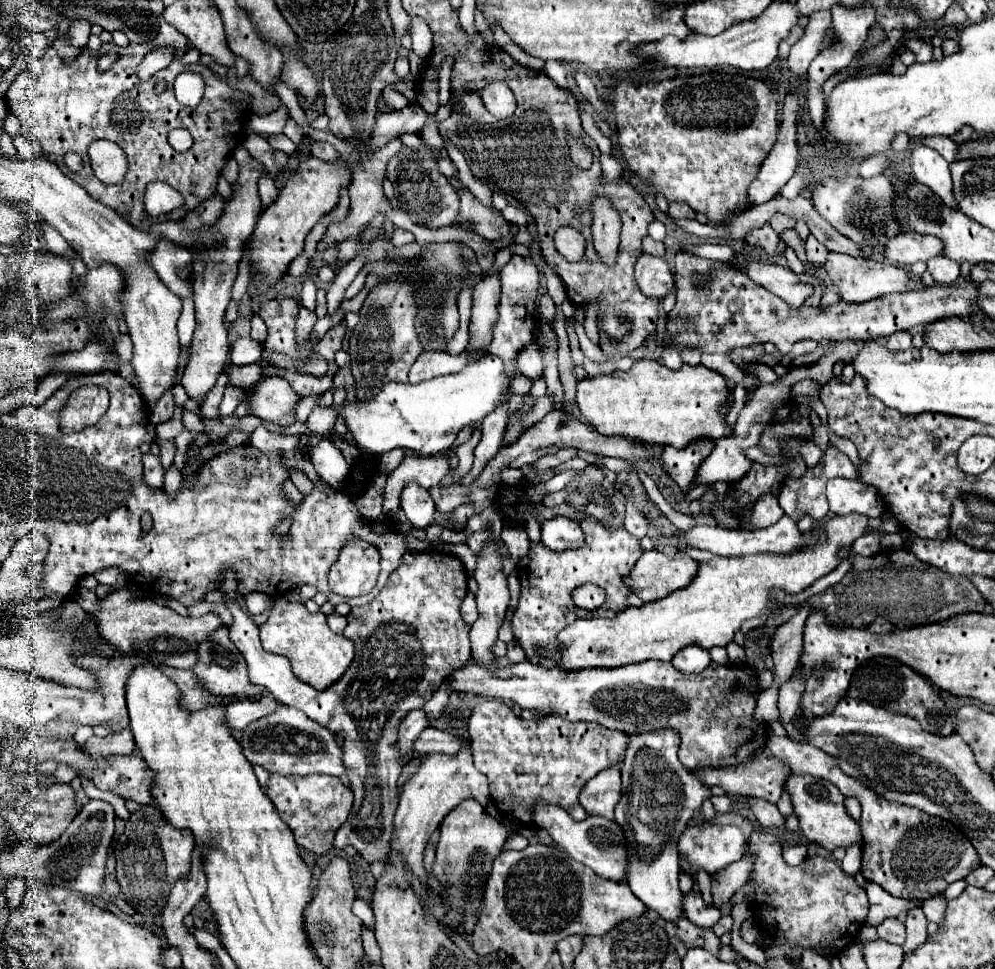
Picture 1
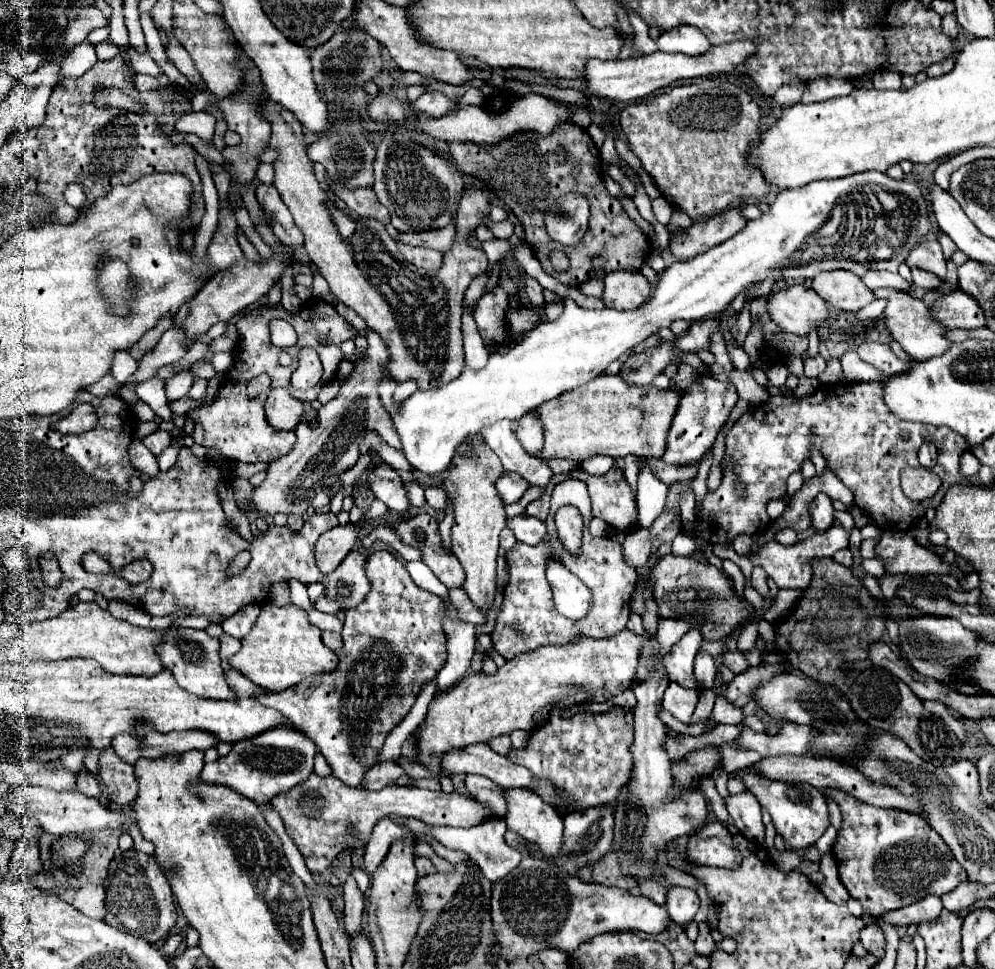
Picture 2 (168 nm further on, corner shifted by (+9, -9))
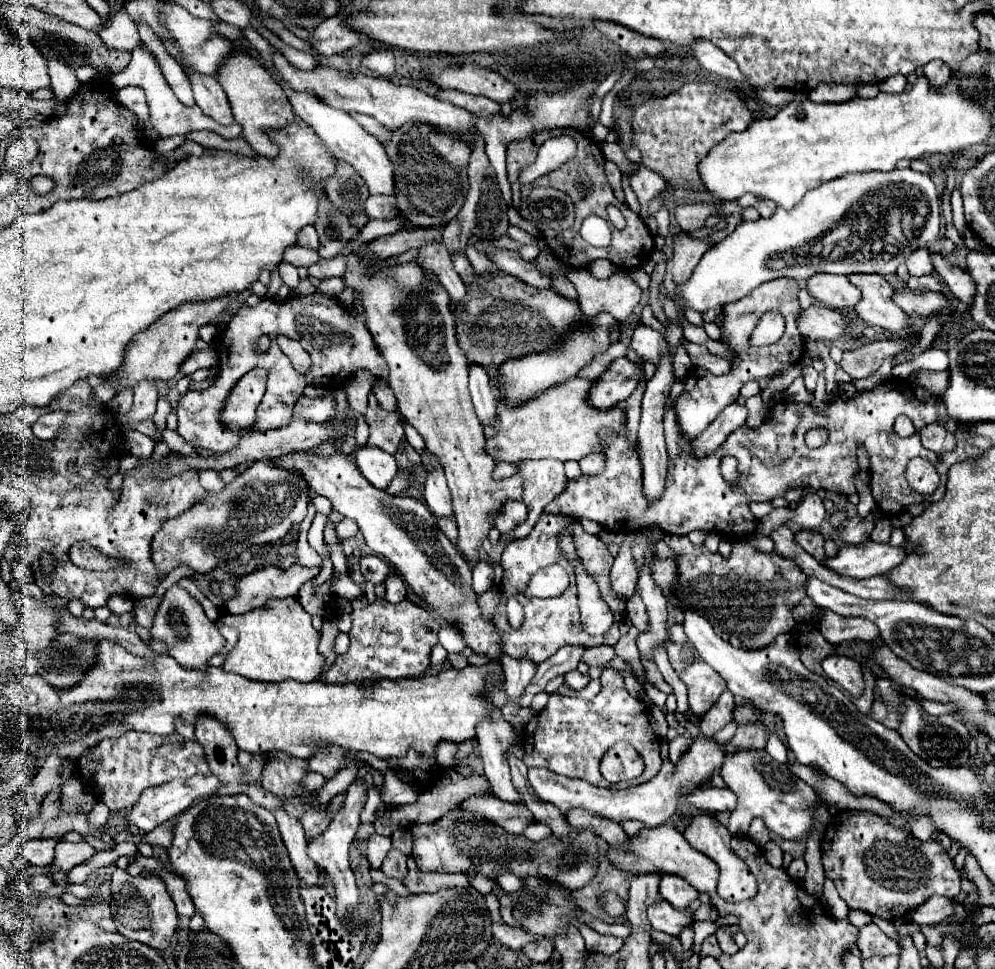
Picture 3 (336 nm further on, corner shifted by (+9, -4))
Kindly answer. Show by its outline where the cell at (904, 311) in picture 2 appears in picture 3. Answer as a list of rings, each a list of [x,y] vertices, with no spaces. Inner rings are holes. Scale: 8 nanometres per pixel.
[[[849,275],[849,281],[859,285],[863,293],[859,305],[855,305],[855,311],[867,325],[877,325],[891,333],[911,327],[911,317],[895,305],[895,289],[883,275]]]

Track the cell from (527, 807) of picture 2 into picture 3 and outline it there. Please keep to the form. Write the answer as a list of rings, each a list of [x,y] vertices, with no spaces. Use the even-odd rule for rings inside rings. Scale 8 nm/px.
[[[487,719],[477,729],[479,753],[485,765],[485,777],[489,781],[491,793],[501,801],[525,805],[521,793],[511,783],[509,765],[505,761],[507,745],[509,741],[515,741],[515,737],[515,729],[511,729],[511,725],[503,719]]]

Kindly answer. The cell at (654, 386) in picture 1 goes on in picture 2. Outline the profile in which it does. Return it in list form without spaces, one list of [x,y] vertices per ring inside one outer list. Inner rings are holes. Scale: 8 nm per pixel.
[[[601,374],[585,386],[537,408],[537,416],[543,424],[543,448],[535,456],[543,460],[569,458],[575,462],[583,462],[595,454],[611,458],[625,458],[627,454],[661,458],[679,400],[679,390],[629,386],[621,376]]]

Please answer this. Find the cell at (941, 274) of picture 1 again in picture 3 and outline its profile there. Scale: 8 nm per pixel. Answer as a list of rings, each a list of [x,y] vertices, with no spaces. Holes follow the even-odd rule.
[[[917,249],[913,251],[909,257],[907,257],[907,269],[909,269],[909,275],[915,275],[915,277],[921,277],[921,275],[933,275],[933,265],[931,265],[931,259],[929,259],[929,251],[927,249]]]

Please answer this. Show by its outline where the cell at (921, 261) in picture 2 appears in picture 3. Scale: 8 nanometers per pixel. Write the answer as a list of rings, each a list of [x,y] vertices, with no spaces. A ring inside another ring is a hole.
[[[931,253],[931,261],[933,261],[933,267],[939,275],[941,281],[945,281],[951,289],[951,293],[961,299],[963,303],[971,305],[973,301],[973,293],[975,293],[975,283],[971,281],[969,273],[965,273],[965,269],[949,263],[947,259],[943,259],[941,253]]]

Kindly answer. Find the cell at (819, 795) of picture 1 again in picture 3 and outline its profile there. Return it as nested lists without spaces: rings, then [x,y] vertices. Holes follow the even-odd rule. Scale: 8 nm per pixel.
[[[765,751],[737,753],[735,757],[729,757],[729,761],[721,767],[721,777],[739,799],[727,825],[733,835],[747,835],[749,821],[753,817],[761,817],[769,831],[781,835],[783,839],[797,839],[813,829],[823,831],[831,821],[829,807],[817,801],[817,793],[803,779],[793,775],[785,763],[777,763]]]

